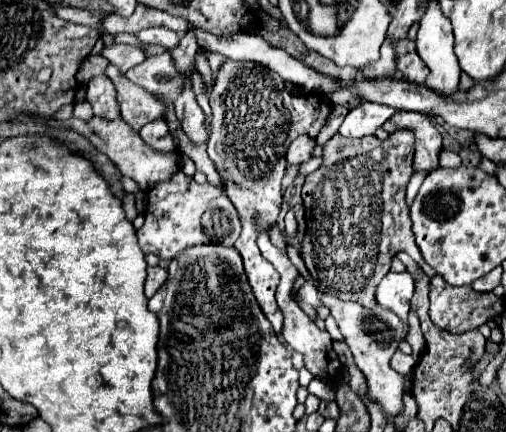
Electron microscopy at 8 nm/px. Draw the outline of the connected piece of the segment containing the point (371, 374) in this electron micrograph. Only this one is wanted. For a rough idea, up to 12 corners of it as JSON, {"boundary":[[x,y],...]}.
{"boundary":[[321,294],[369,398],[387,416],[403,408],[405,378],[389,368],[401,320],[377,306]]}

